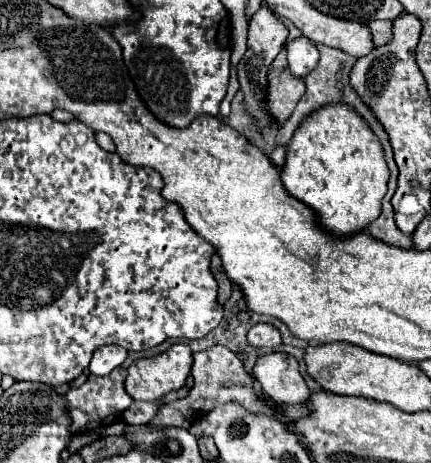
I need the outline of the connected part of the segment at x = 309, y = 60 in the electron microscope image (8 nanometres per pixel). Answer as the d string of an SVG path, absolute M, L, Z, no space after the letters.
M300 36L286 44L286 58L288 58L288 70L298 78L304 78L308 72L316 68L320 54L310 38Z

